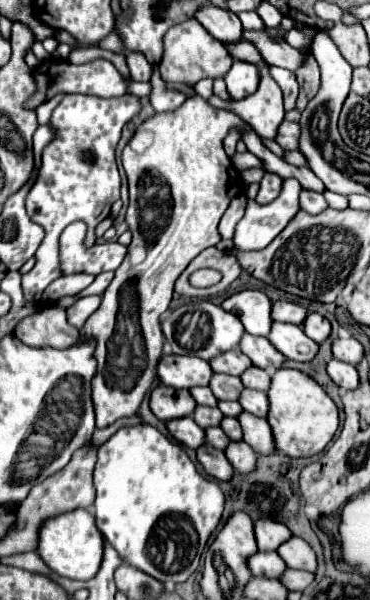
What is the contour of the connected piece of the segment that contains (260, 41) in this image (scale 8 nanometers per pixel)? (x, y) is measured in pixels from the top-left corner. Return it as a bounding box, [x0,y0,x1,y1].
[243,29,305,71]

